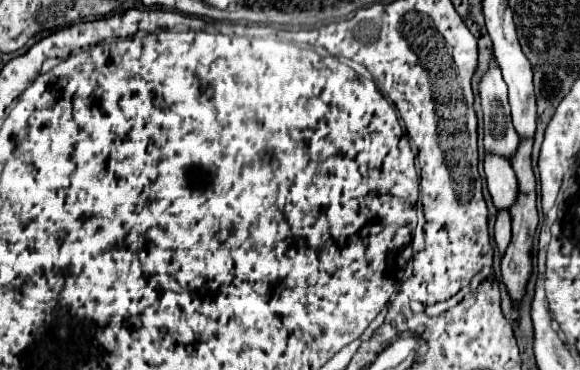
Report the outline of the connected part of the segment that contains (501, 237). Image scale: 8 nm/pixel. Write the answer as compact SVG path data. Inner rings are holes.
M499 213L495 223L495 243L499 255L505 255L505 247L509 245L509 239L511 239L511 217L509 213Z

